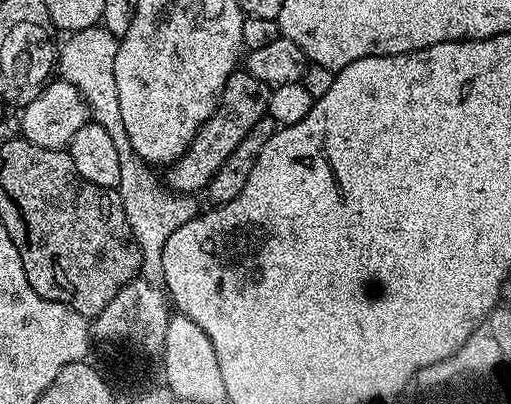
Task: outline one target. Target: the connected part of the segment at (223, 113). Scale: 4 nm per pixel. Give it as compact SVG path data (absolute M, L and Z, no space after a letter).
M235 69L224 85L224 93L216 109L208 117L205 125L199 129L195 139L190 142L190 147L175 163L165 168L165 186L180 195L193 196L198 193L194 191L205 192L209 188L216 169L220 169L220 165L224 165L224 161L232 157L236 145L240 145L240 141L248 137L248 129L252 129L256 121L267 118L271 90L271 84L252 77L244 69Z

